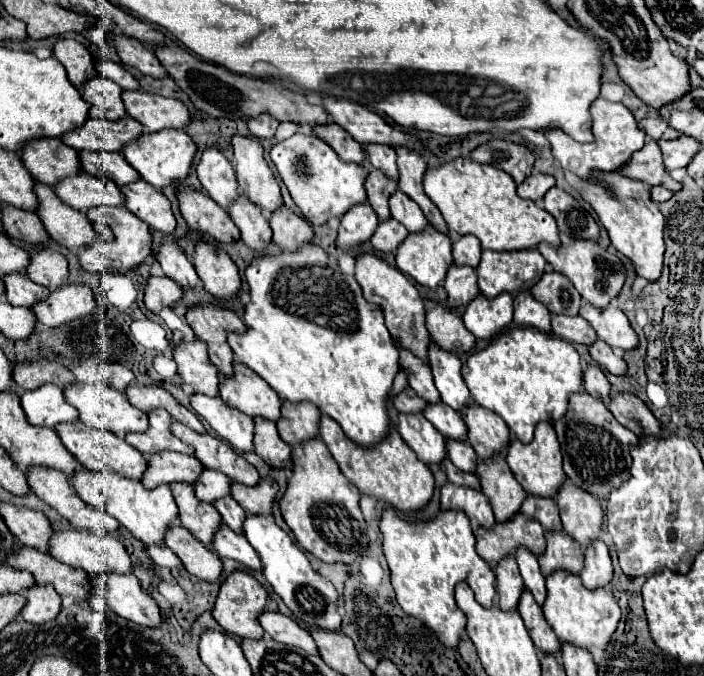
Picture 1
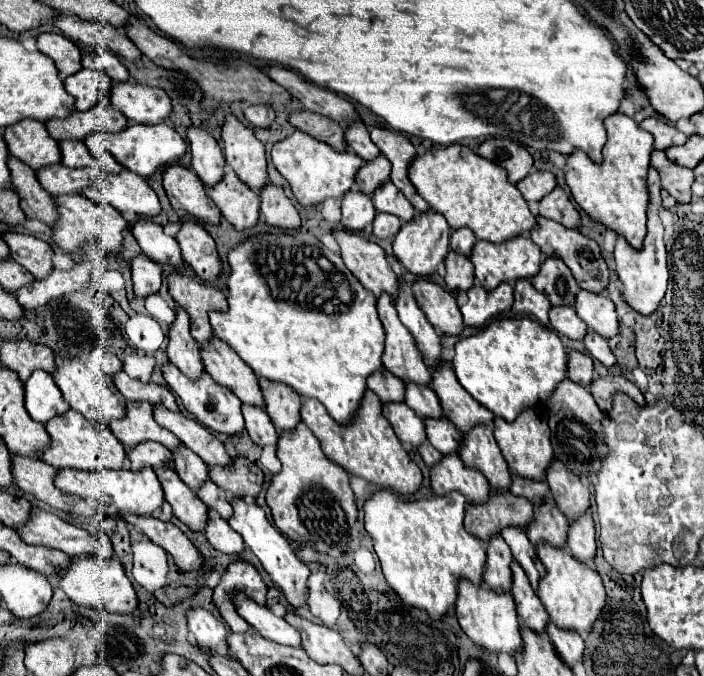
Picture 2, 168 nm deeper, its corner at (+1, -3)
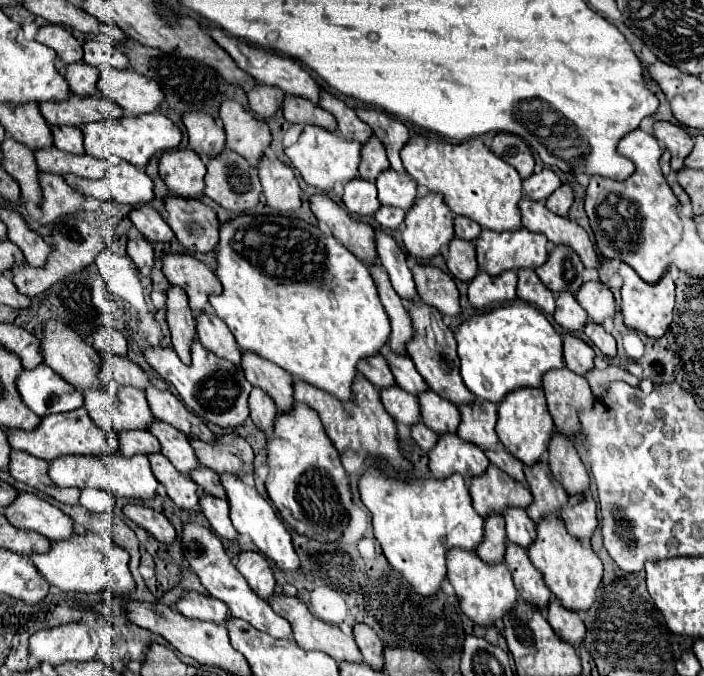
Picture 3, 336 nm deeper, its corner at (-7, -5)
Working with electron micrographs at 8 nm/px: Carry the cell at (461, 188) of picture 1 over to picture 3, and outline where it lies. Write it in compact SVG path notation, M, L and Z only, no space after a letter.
M412 136L400 150L406 172L432 192L442 192L450 210L458 216L468 216L482 228L496 232L518 230L522 226L518 214L518 200L522 198L520 174L498 158L480 138L466 142L446 142L426 136Z

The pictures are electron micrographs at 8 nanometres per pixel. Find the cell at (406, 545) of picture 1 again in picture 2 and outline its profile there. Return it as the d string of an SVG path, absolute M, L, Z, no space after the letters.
M380 490L364 504L364 526L374 540L374 550L380 558L382 572L394 592L402 598L404 604L420 608L428 612L432 620L442 620L450 608L454 608L458 598L460 580L468 580L474 586L484 582L484 566L486 566L486 546L480 540L474 540L464 530L464 508L466 498L458 492L446 496L432 496L420 500L404 500L396 492Z

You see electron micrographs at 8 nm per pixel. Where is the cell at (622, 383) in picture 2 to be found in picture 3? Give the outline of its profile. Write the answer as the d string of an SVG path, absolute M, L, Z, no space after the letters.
M608 366L608 368L604 368L604 370L592 368L592 370L586 374L586 380L588 380L588 384L590 384L590 388L592 388L592 394L594 394L596 398L600 398L600 396L604 394L606 386L608 386L610 382L614 382L614 380L622 380L622 382L626 382L626 384L630 384L630 386L638 386L638 384L640 384L640 380L638 380L636 376L628 374L628 372L622 370L620 366Z

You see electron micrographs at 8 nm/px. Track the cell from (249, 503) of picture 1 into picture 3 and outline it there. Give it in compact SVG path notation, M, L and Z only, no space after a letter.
M238 434L216 436L214 442L202 442L198 438L190 438L190 444L196 452L196 458L202 466L216 470L218 474L230 472L234 476L242 476L252 472L252 448Z

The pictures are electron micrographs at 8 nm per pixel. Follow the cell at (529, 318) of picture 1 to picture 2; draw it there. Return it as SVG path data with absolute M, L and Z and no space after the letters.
M518 280L514 286L514 306L512 312L516 316L530 316L540 324L548 326L548 310L550 302L538 290L532 288L530 280Z

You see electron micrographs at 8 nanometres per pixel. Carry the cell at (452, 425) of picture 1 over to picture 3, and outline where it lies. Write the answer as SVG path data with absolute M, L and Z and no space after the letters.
M384 344L380 348L380 354L388 360L390 370L394 374L394 380L402 390L408 390L410 394L420 394L420 392L428 390L426 382L420 378L418 370L408 354L396 354L388 344Z

